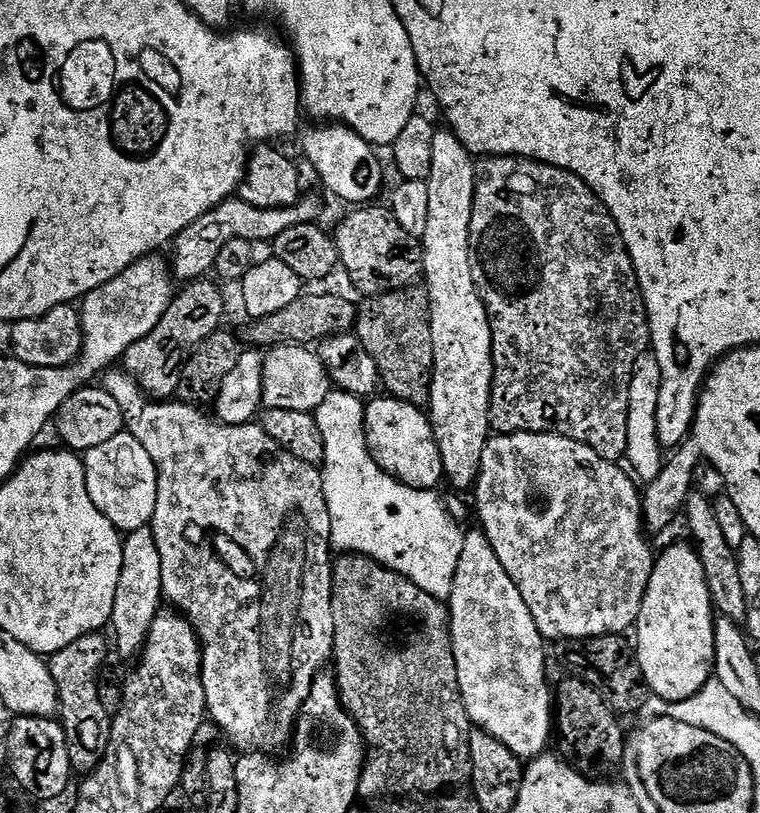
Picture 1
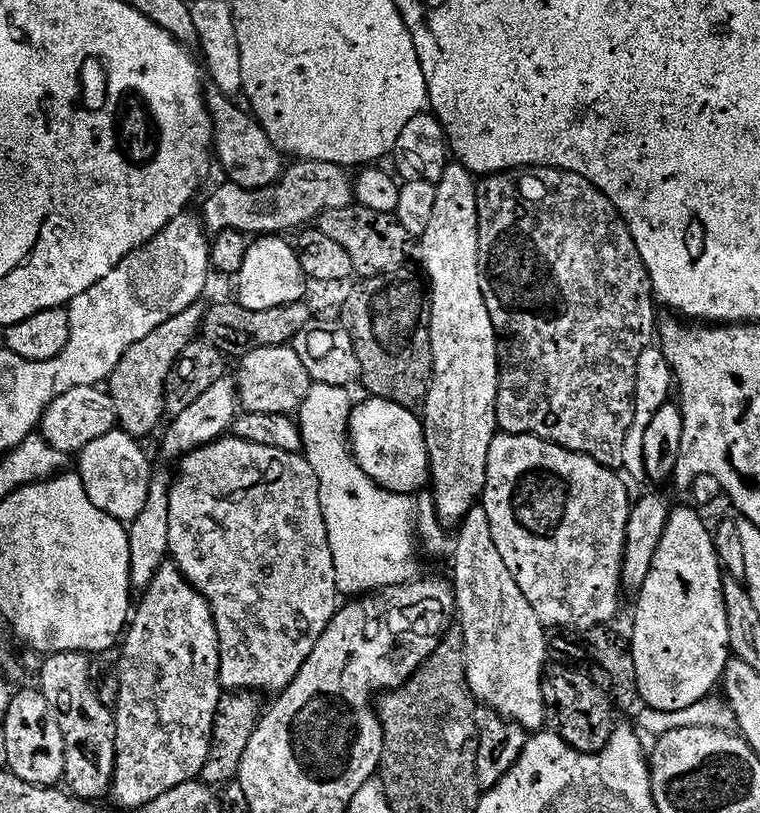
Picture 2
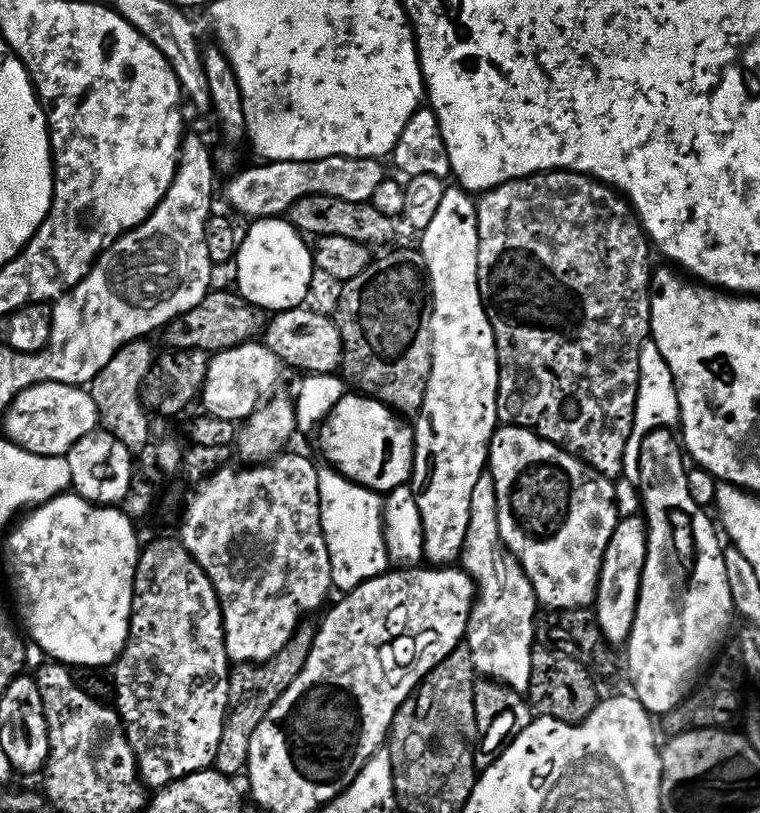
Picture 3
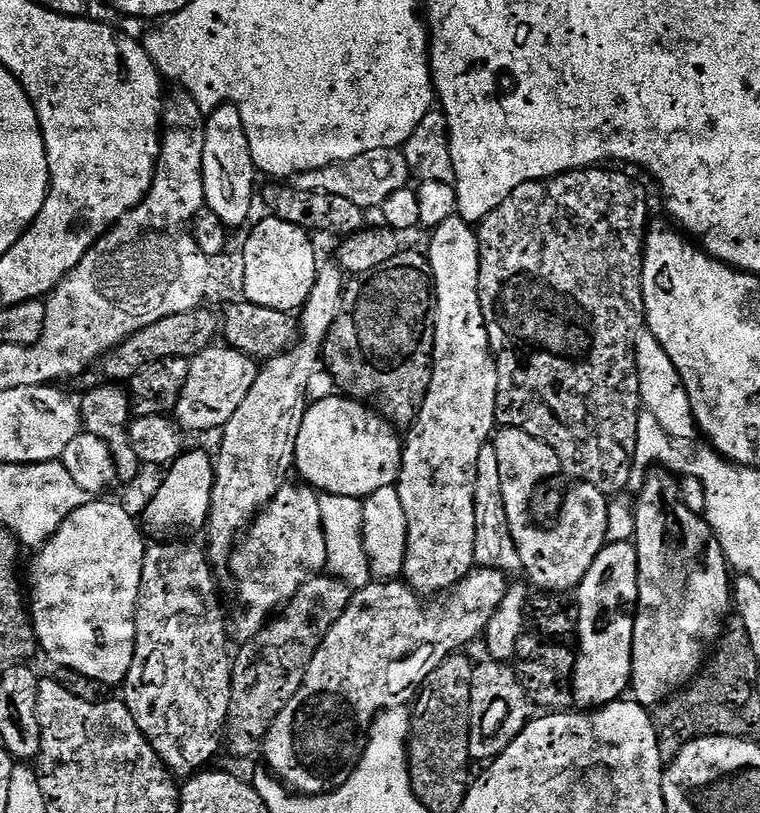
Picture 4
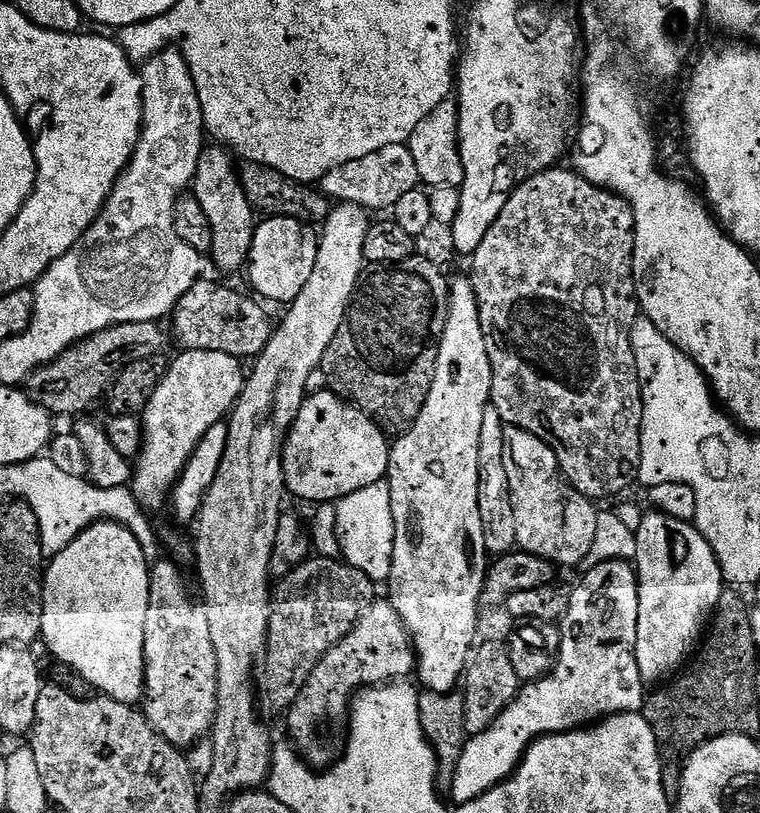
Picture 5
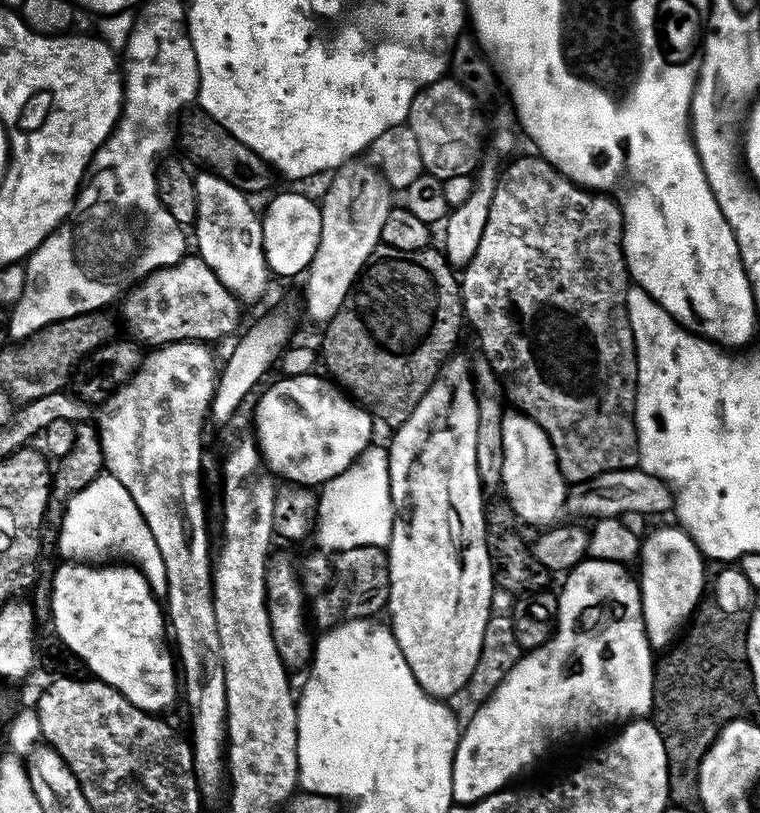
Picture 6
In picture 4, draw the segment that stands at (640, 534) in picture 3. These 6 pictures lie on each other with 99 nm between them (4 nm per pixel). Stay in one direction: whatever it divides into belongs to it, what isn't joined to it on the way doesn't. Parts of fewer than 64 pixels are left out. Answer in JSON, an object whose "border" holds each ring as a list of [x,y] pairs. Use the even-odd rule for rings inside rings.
{"border":[[[605,543],[604,548],[594,558],[594,566],[582,578],[578,589],[580,601],[580,621],[576,636],[580,640],[580,653],[575,653],[572,669],[572,698],[581,709],[595,710],[621,699],[629,691],[632,683],[632,647],[634,646],[634,622],[638,602],[638,554],[635,543]]]}

